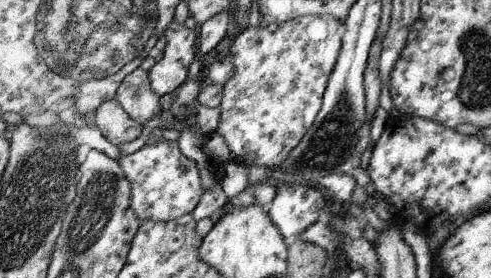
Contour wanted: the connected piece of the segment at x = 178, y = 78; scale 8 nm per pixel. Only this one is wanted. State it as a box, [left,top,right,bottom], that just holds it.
[148,24,198,97]

